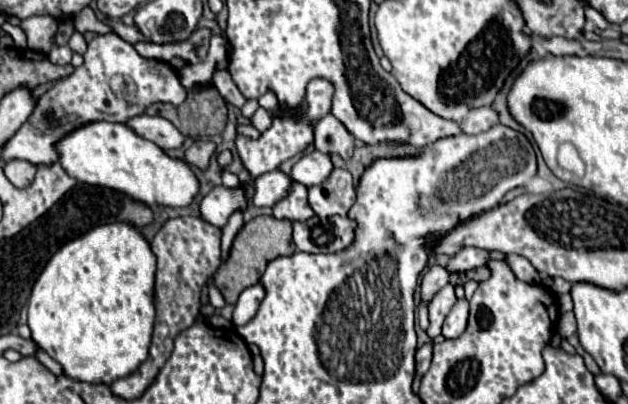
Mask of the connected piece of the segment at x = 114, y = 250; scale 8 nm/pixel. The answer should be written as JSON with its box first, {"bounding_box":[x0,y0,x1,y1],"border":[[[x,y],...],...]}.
{"bounding_box":[29,223,155,383],"border":[[[107,223],[93,227],[85,235],[65,243],[49,259],[41,275],[37,277],[29,297],[29,329],[33,341],[63,365],[67,377],[75,377],[87,383],[105,381],[111,383],[117,377],[129,375],[147,357],[151,343],[155,307],[153,307],[153,283],[155,283],[155,255],[149,241],[131,223]]]}

